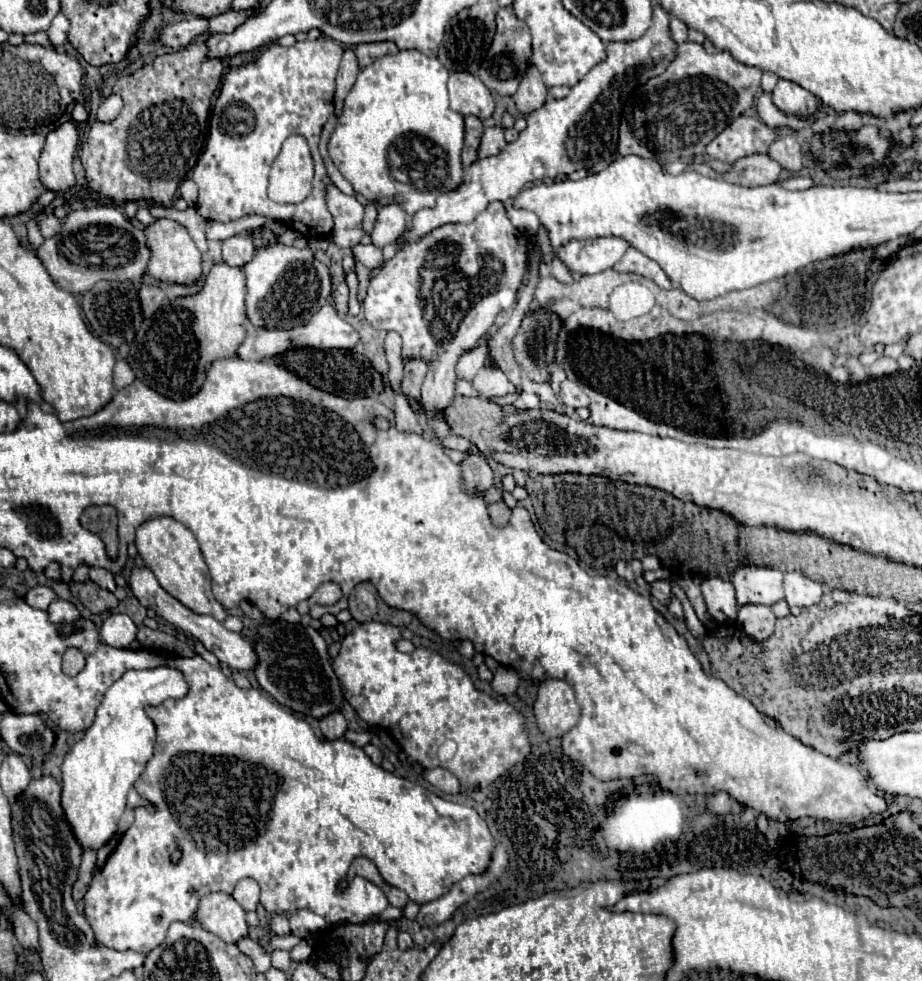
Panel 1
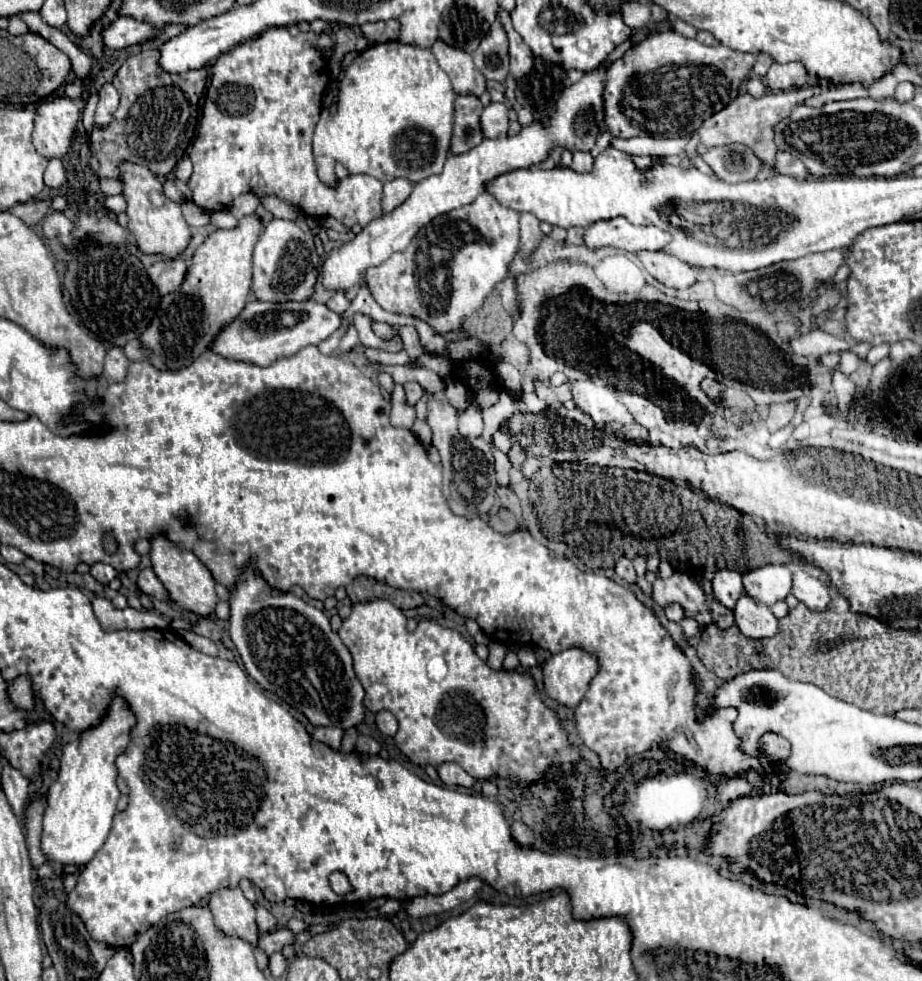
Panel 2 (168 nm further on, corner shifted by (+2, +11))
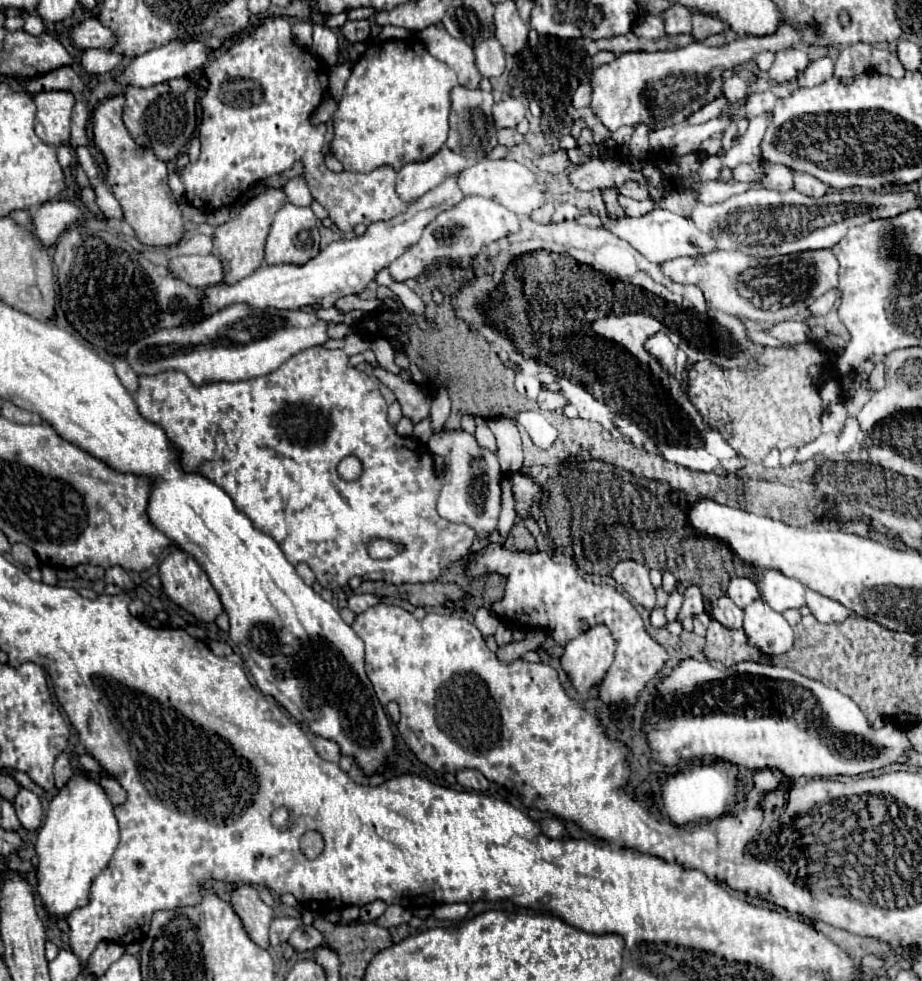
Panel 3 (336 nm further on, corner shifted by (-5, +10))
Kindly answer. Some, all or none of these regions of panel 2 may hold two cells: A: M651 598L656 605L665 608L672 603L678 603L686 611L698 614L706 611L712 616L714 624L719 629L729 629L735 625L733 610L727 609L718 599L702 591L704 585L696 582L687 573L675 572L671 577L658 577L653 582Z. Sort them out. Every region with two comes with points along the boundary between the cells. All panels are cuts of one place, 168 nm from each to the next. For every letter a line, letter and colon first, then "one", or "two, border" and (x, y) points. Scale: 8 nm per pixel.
A: one

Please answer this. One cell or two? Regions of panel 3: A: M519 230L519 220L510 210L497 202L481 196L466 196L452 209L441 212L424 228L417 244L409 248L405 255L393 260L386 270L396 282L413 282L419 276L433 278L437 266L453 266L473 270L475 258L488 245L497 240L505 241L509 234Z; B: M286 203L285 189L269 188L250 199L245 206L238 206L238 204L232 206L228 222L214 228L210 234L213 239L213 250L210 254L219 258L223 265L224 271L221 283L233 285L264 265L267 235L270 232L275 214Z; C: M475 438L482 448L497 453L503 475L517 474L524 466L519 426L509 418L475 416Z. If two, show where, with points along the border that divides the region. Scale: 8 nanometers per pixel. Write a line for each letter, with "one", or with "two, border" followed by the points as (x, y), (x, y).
A: one
B: one
C: two, border (488, 419), (487, 423), (495, 439), (496, 451)

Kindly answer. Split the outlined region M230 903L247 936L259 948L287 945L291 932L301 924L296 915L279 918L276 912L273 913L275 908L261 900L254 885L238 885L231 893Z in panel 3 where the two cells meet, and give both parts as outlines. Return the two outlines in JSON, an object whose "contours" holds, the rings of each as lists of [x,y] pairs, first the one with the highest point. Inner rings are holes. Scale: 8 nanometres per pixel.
{"contours":[[[[240,884],[231,893],[231,906],[237,914],[247,936],[259,946],[270,947],[268,931],[276,912],[275,908],[265,904],[259,897],[258,889],[254,885]]],[[[276,915],[268,931],[270,946],[287,945],[291,932],[297,929],[299,924],[301,920],[296,915],[293,915],[292,918],[279,918],[279,915]]]]}

